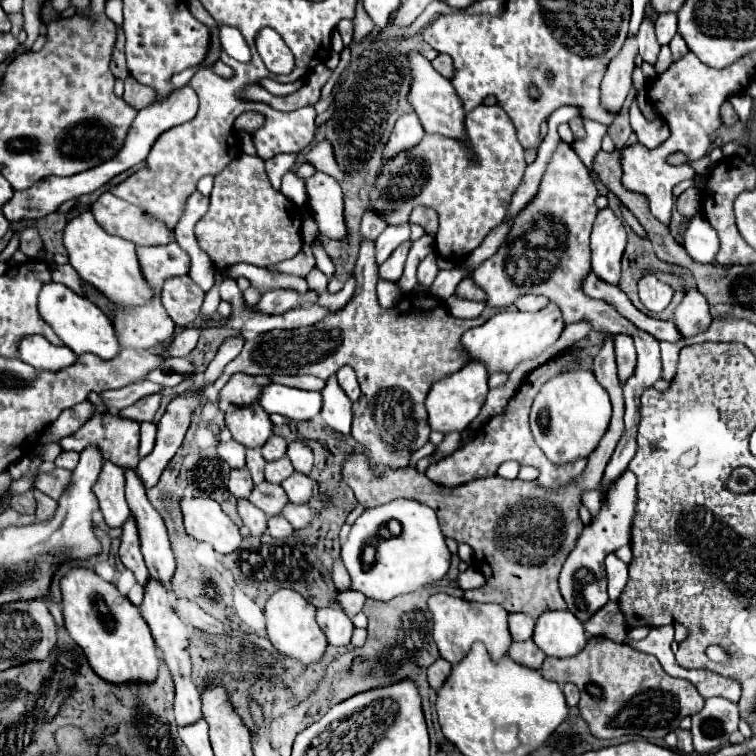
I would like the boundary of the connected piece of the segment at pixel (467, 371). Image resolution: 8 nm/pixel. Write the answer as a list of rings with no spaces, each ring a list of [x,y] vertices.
[[[471,362],[465,368],[461,368],[459,372],[455,372],[453,376],[445,376],[441,380],[437,380],[425,400],[427,412],[429,412],[429,426],[431,430],[439,430],[443,434],[447,432],[463,432],[479,414],[489,386],[487,386],[487,372],[485,366],[481,366],[481,362]]]

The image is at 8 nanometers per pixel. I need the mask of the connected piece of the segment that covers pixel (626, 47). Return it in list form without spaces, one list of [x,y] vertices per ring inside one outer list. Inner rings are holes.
[[[633,36],[625,40],[621,52],[611,60],[607,68],[607,74],[601,84],[601,102],[611,112],[617,112],[623,106],[625,96],[631,90],[631,74],[635,68],[635,56],[637,56],[637,44]]]

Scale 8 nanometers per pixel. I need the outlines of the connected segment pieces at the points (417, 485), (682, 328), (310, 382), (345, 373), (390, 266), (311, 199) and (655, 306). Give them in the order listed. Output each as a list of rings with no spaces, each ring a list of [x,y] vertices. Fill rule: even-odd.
[[[607,340],[595,358],[595,378],[607,390],[613,406],[611,424],[601,438],[597,450],[589,454],[587,468],[577,480],[569,482],[565,490],[541,490],[535,480],[505,480],[499,476],[473,480],[457,488],[443,488],[433,484],[425,474],[419,474],[413,466],[405,470],[387,470],[381,478],[373,474],[363,454],[353,454],[343,466],[343,478],[353,488],[359,504],[373,508],[387,504],[395,498],[415,498],[431,506],[439,518],[439,526],[445,538],[465,542],[473,548],[473,566],[485,576],[485,584],[475,590],[463,592],[463,600],[495,602],[507,612],[525,612],[539,618],[549,610],[567,610],[563,596],[559,594],[557,578],[563,562],[573,550],[583,522],[579,520],[581,492],[587,488],[599,488],[605,466],[623,434],[623,394],[617,378],[613,340]]]
[[[699,290],[687,292],[673,314],[673,322],[677,324],[679,334],[685,338],[703,332],[711,324],[711,320],[713,318],[709,312],[709,304]]]
[[[273,376],[273,382],[299,388],[299,390],[323,390],[325,388],[325,380],[317,376]]]
[[[343,366],[337,372],[337,382],[339,382],[341,390],[351,398],[351,402],[355,402],[361,396],[361,388],[359,388],[359,382],[355,378],[355,372],[349,366]]]
[[[403,242],[401,246],[397,246],[397,250],[379,266],[379,278],[381,280],[389,280],[389,282],[397,282],[403,274],[403,266],[407,260],[407,252],[411,248],[411,242]]]
[[[315,172],[305,180],[307,204],[313,210],[313,218],[319,226],[321,236],[345,238],[347,228],[343,222],[343,192],[335,178]]]
[[[647,274],[639,282],[639,298],[649,312],[663,312],[669,306],[673,294],[675,290],[667,282],[661,282],[655,274]]]

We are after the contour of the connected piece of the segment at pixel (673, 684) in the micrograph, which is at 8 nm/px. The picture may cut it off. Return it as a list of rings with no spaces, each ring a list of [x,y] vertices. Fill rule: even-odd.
[[[591,640],[585,650],[573,658],[547,656],[541,674],[545,680],[559,684],[573,682],[579,688],[579,714],[585,718],[589,732],[601,740],[633,734],[641,738],[665,738],[679,728],[685,716],[697,714],[705,704],[689,682],[665,674],[657,658],[611,640]]]

